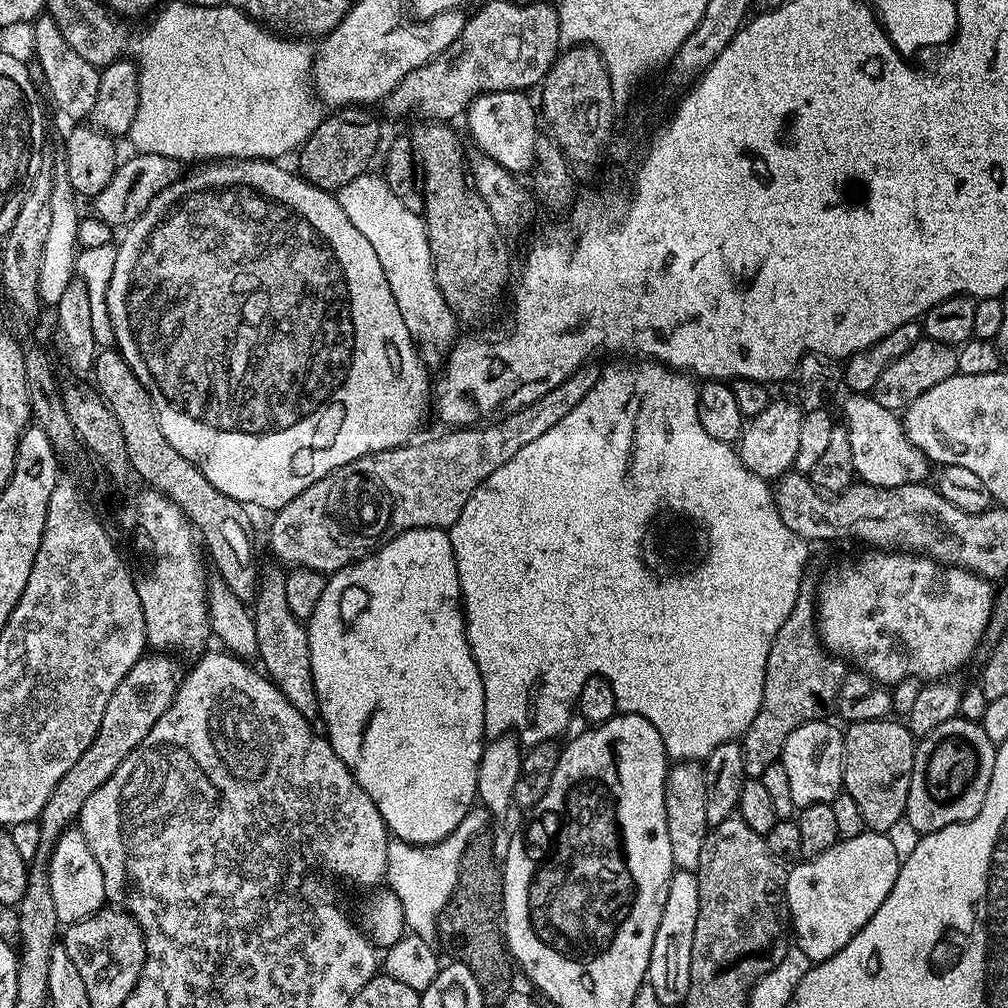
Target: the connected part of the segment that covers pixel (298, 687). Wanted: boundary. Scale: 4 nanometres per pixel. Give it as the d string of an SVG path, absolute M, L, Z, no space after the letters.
M274 570L265 574L259 581L254 601L252 621L254 622L254 634L258 634L258 660L261 660L263 671L266 673L272 685L284 695L286 702L298 710L309 722L315 721L320 715L320 703L318 694L314 690L314 674L310 666L310 642L308 641L307 627L294 614L290 614L290 606L286 602L285 573Z

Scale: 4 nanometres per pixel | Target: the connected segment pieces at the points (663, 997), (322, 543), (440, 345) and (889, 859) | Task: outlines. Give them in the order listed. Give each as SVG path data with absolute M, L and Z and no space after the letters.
M673 871L670 886L666 890L666 906L662 906L662 922L654 934L654 946L650 950L650 966L646 982L654 986L658 1002L666 1006L683 1005L690 988L691 947L699 910L699 878L696 872Z
M592 362L585 364L570 378L563 380L550 394L544 394L538 402L532 402L530 406L518 410L504 420L496 421L495 424L450 430L447 431L449 433L446 436L442 436L438 440L428 440L425 444L409 442L403 448L391 448L385 452L371 452L368 456L358 458L354 462L326 474L326 478L322 478L318 482L314 482L314 486L302 490L302 494L298 494L298 498L286 502L286 506L275 509L273 516L276 517L273 518L272 529L268 532L268 544L272 547L273 554L282 563L289 564L287 566L289 569L331 574L348 568L362 557L369 556L371 552L378 551L383 544L398 538L398 534L403 532L418 530L419 528L443 528L445 530L451 528L454 522L458 522L458 514L462 514L462 506L466 506L466 502L470 502L470 494L474 494L474 490L478 490L478 486L482 486L482 482L486 482L486 478L490 478L490 474L494 474L494 470L498 470L498 466L506 466L506 462L510 462L510 458L514 458L514 454L518 454L518 450L522 450L522 446L530 446L530 442L534 442L539 436L546 434L546 430L551 430L557 422L562 422L562 418L566 418L566 414L570 414L570 410L574 410L574 406L578 406L578 402L582 402L582 398L586 398L586 394L590 394L594 382L598 382L601 374L601 369L595 368L594 365L595 363Z
M365 174L354 178L354 182L346 182L346 186L335 193L336 200L342 210L346 210L346 218L354 222L358 234L365 236L374 254L378 254L386 282L390 282L390 294L394 294L394 302L398 302L402 322L406 322L406 330L410 330L416 341L423 363L439 365L458 339L458 321L450 306L446 306L446 298L442 298L442 290L438 290L438 282L434 278L423 215L406 210L406 206L402 206L399 198L390 191L390 186L386 186L383 175L372 175Z
M867 830L858 834L858 838L839 839L834 846L830 846L830 850L797 863L789 871L785 886L795 947L800 948L802 954L806 954L806 958L813 962L829 960L834 954L838 954L838 950L842 950L842 946L846 946L846 942L850 942L850 938L854 938L854 934L858 934L858 930L862 930L862 926L866 926L866 922L874 918L878 906L886 902L890 890L894 890L901 863L887 834Z

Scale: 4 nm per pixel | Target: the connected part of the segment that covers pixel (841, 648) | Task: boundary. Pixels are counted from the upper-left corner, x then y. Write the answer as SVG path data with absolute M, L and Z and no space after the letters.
M868 550L860 561L852 560L830 569L824 581L819 581L816 598L815 622L821 645L885 686L909 678L940 682L951 677L948 675L958 671L963 664L970 663L992 620L993 581L985 580L967 568L952 566L944 576L944 588L948 592L928 592L928 572L924 563L923 555L907 550Z

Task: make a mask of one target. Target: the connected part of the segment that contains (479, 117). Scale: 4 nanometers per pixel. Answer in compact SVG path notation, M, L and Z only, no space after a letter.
M487 92L477 96L468 105L466 113L468 132L472 135L473 142L480 147L477 149L513 174L531 173L536 162L538 108L533 97L531 100L528 96L531 95L524 92Z

